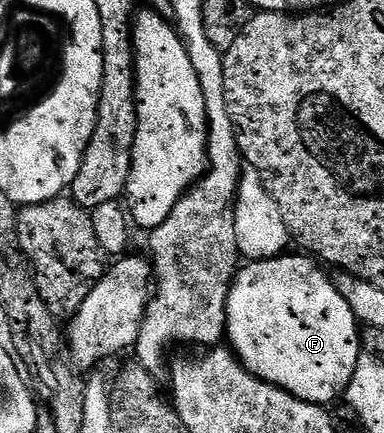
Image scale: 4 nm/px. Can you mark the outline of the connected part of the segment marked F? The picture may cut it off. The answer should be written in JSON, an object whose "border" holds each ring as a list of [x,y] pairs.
{"border":[[[283,252],[276,258],[250,260],[239,269],[236,277],[233,279],[230,288],[230,299],[226,305],[226,333],[228,335],[228,342],[246,370],[252,372],[260,380],[264,380],[273,386],[278,386],[281,390],[286,390],[292,396],[296,396],[305,402],[329,407],[331,405],[330,402],[335,401],[334,403],[337,403],[340,396],[345,395],[348,384],[352,380],[352,372],[356,372],[356,364],[360,357],[360,323],[352,312],[352,308],[348,308],[348,300],[344,300],[344,296],[340,296],[335,279],[333,277],[329,278],[325,274],[327,271],[313,257],[307,256],[302,252],[290,253]]]}

